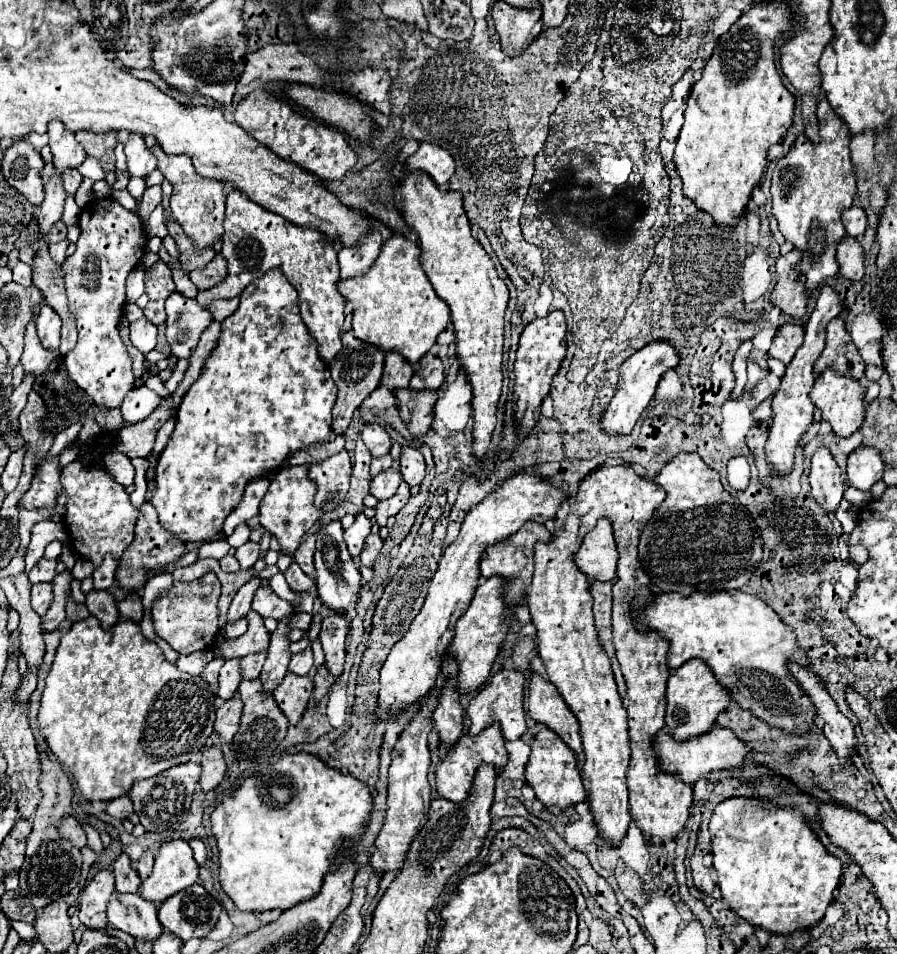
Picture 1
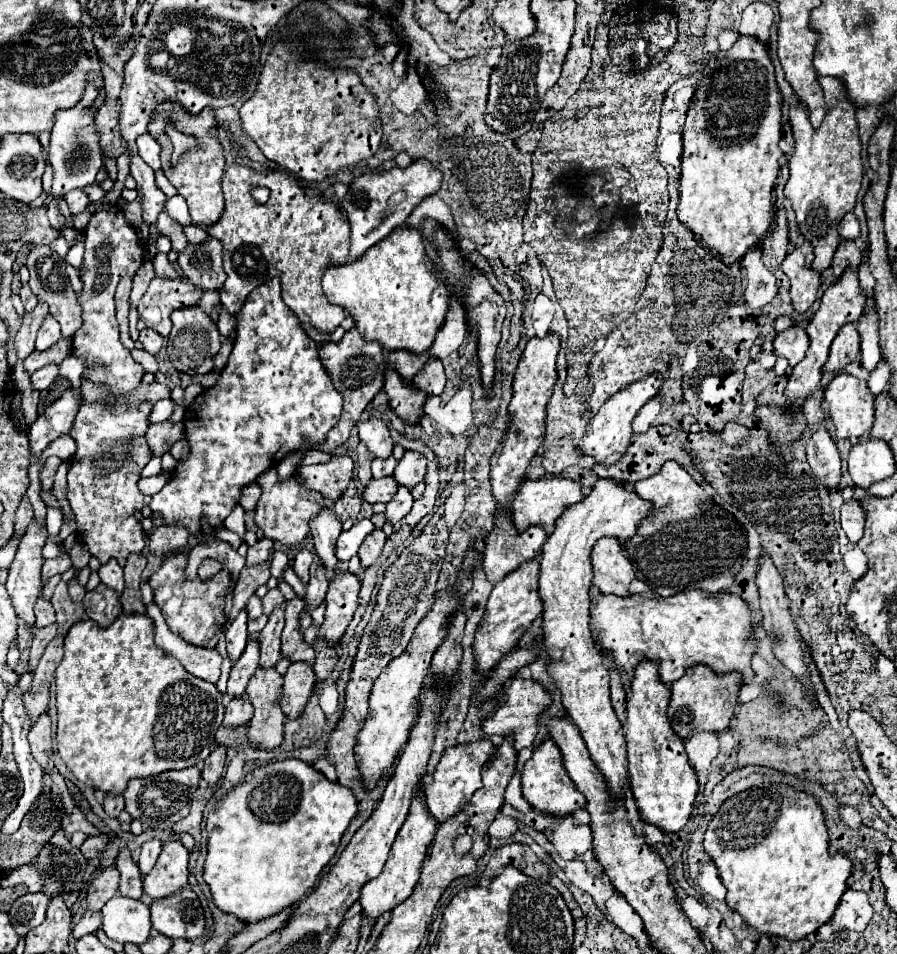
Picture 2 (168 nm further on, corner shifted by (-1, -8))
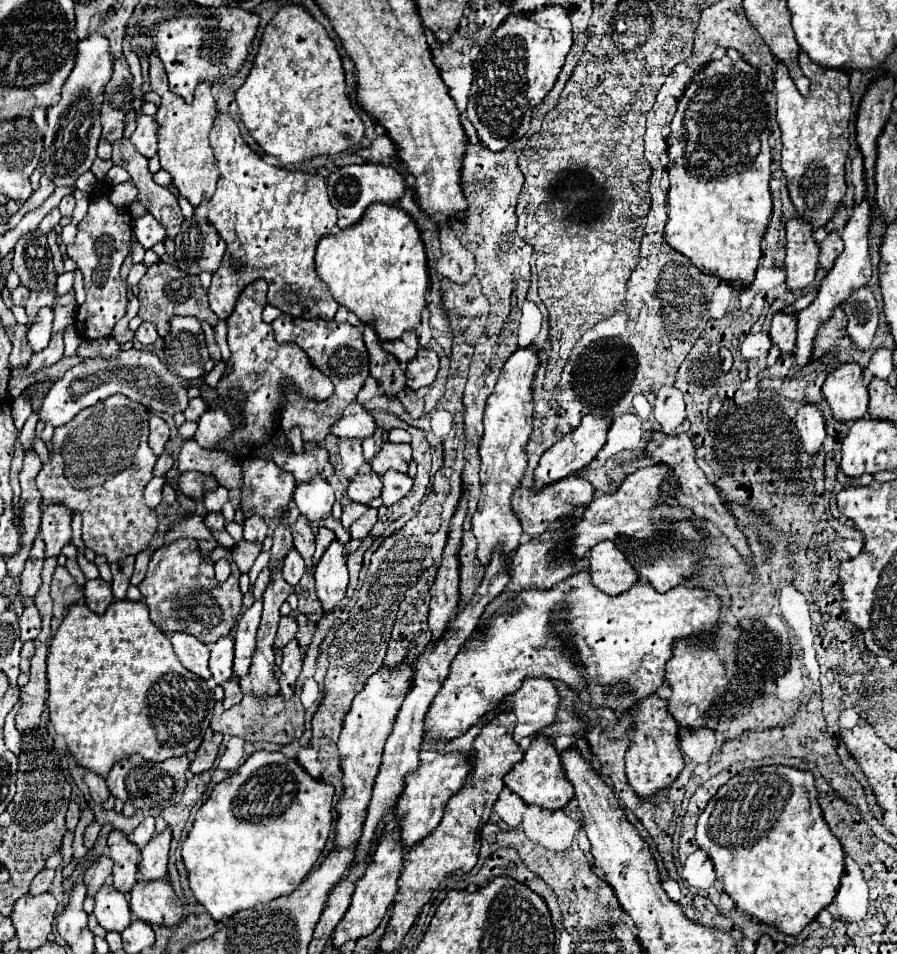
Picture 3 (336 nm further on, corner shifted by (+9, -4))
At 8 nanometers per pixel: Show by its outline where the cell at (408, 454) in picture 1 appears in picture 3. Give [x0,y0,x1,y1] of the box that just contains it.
[370,442,412,474]

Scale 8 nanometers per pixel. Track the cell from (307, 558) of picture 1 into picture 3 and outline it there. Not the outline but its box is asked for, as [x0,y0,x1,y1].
[282,550,306,586]

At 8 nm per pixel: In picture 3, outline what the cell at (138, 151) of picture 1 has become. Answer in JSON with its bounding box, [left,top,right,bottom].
[130,116,158,158]

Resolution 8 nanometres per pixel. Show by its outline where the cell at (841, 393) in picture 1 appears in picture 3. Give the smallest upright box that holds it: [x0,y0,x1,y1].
[822,364,868,422]

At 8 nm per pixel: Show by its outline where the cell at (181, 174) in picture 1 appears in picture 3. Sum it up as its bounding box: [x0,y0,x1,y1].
[150,52,218,208]

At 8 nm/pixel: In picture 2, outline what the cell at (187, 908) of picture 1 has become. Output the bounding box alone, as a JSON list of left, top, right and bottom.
[150,888,206,938]

